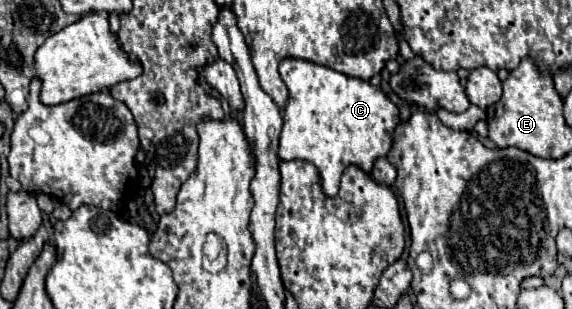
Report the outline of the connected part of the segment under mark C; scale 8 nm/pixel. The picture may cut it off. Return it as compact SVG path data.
M301 58L281 60L279 74L289 88L289 102L283 110L285 124L281 130L279 158L315 164L327 196L337 194L341 174L349 164L371 172L375 160L389 152L393 128L399 122L399 108L381 88Z

